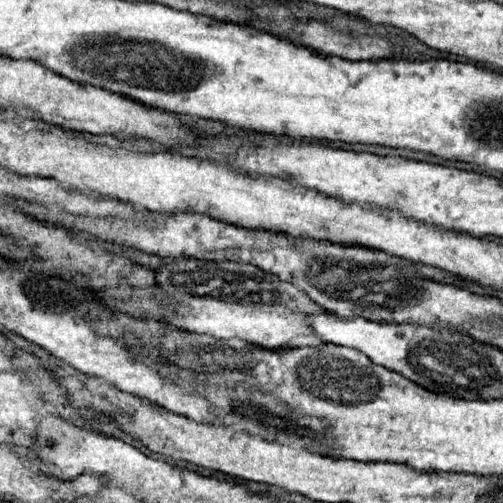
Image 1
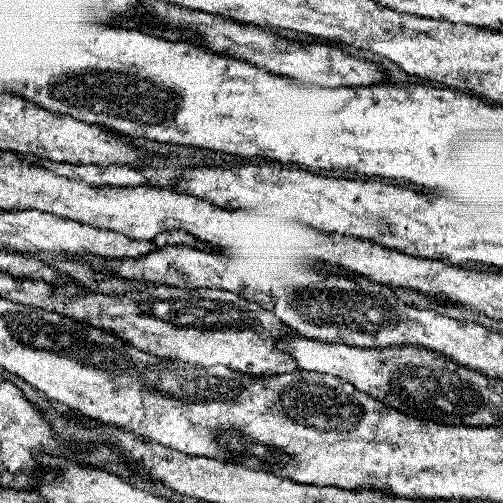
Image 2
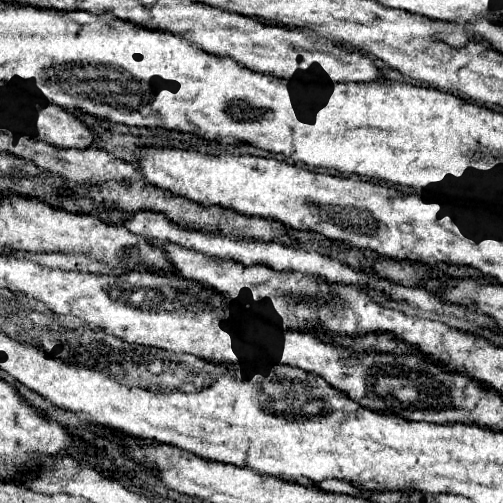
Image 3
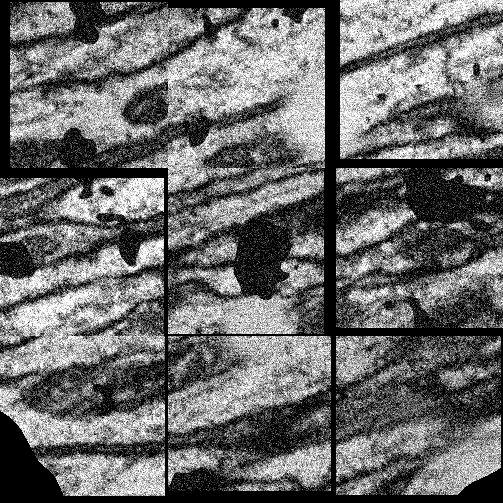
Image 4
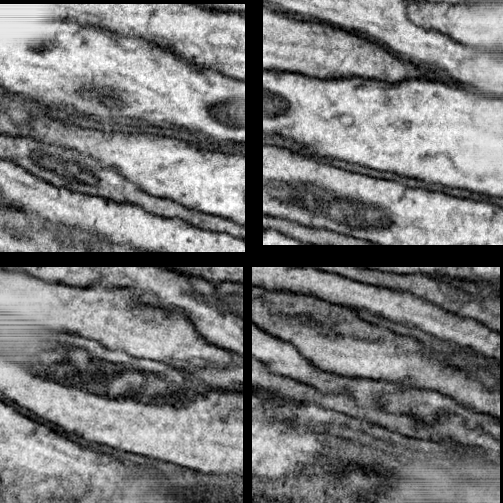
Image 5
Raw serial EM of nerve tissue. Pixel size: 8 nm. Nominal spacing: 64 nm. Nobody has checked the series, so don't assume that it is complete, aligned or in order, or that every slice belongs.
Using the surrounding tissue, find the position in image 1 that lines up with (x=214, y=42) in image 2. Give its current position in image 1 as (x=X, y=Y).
(x=236, y=13)

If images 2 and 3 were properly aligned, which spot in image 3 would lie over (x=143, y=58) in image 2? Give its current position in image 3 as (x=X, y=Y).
(x=126, y=46)

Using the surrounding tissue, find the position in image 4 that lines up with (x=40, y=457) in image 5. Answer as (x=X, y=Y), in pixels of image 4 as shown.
(x=152, y=480)

